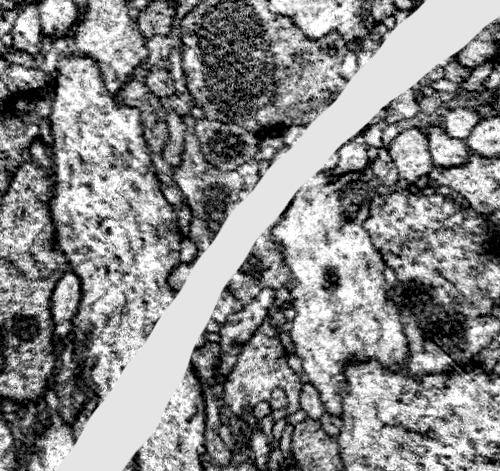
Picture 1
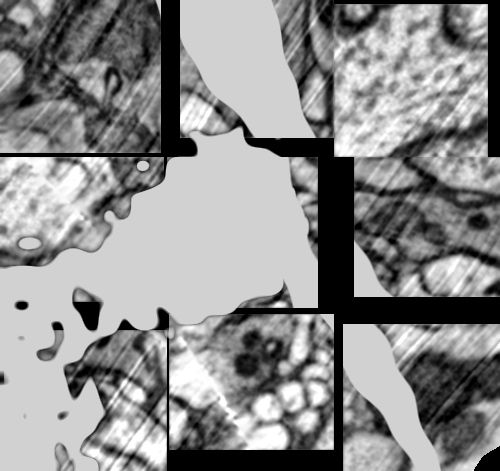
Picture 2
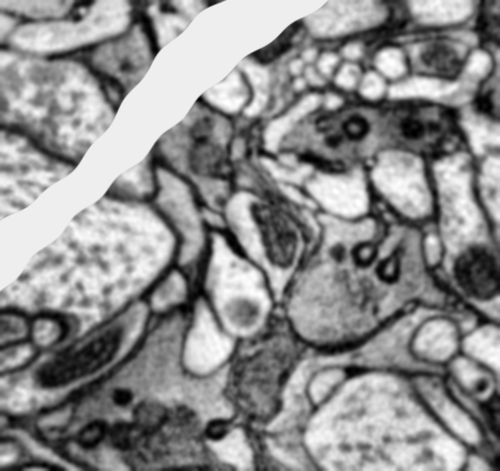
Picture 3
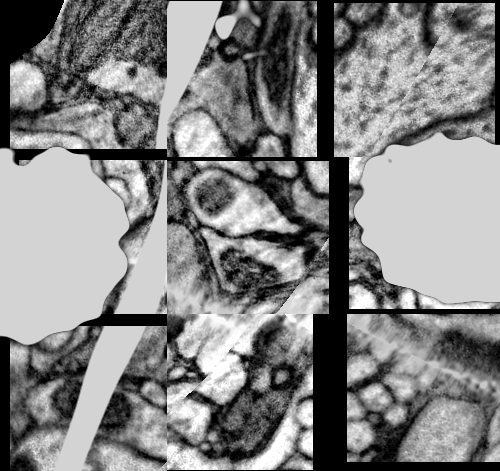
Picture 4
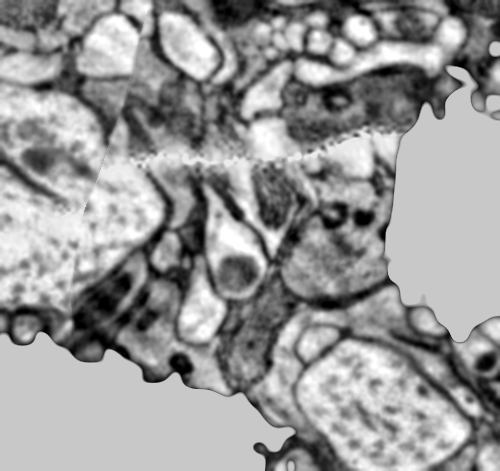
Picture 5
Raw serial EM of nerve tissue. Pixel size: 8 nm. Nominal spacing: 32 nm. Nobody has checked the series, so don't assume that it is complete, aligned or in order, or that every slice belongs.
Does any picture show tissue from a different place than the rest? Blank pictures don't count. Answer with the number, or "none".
1

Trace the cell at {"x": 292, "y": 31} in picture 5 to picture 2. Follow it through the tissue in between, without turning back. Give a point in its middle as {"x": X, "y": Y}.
{"x": 317, "y": 395}

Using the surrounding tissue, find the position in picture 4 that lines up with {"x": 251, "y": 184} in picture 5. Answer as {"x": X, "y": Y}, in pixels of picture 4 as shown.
{"x": 269, "y": 263}

